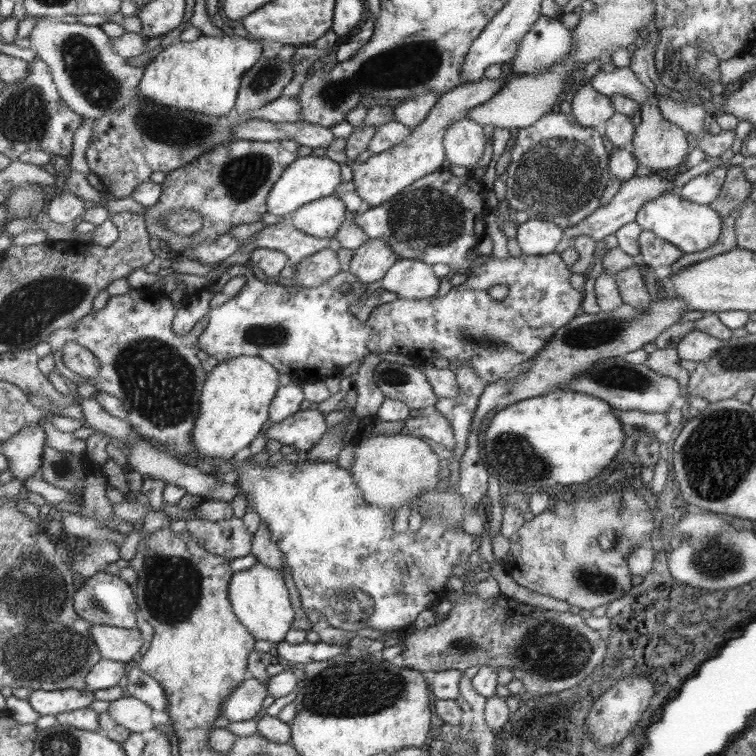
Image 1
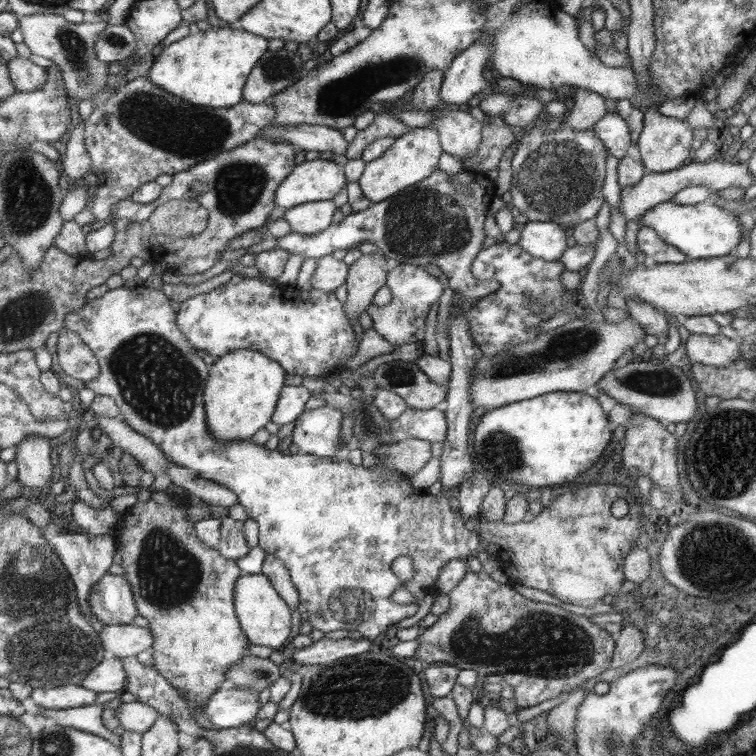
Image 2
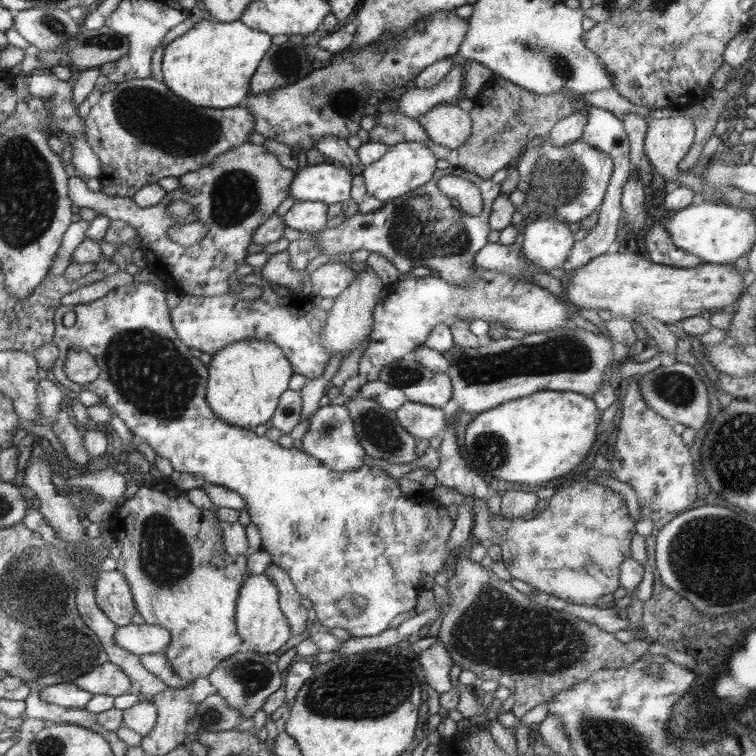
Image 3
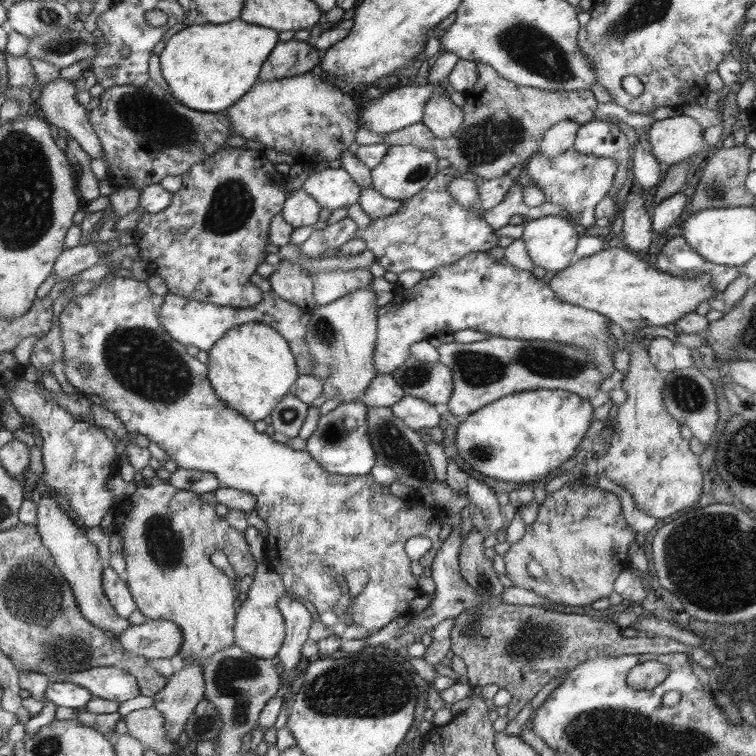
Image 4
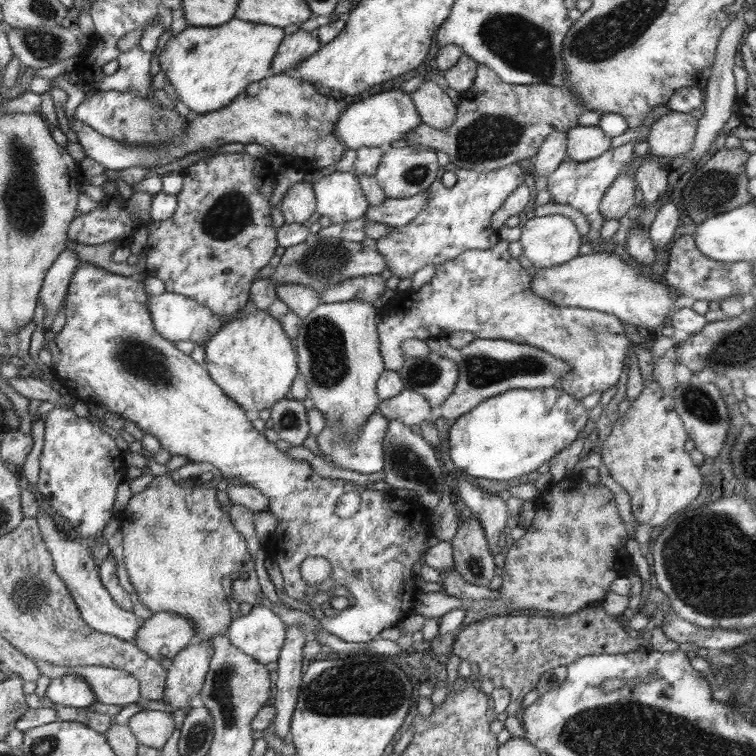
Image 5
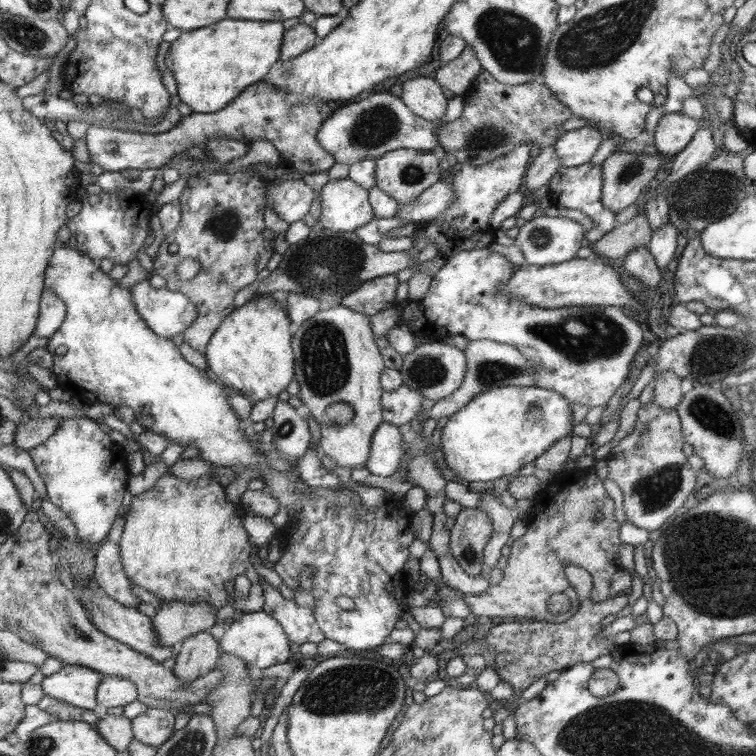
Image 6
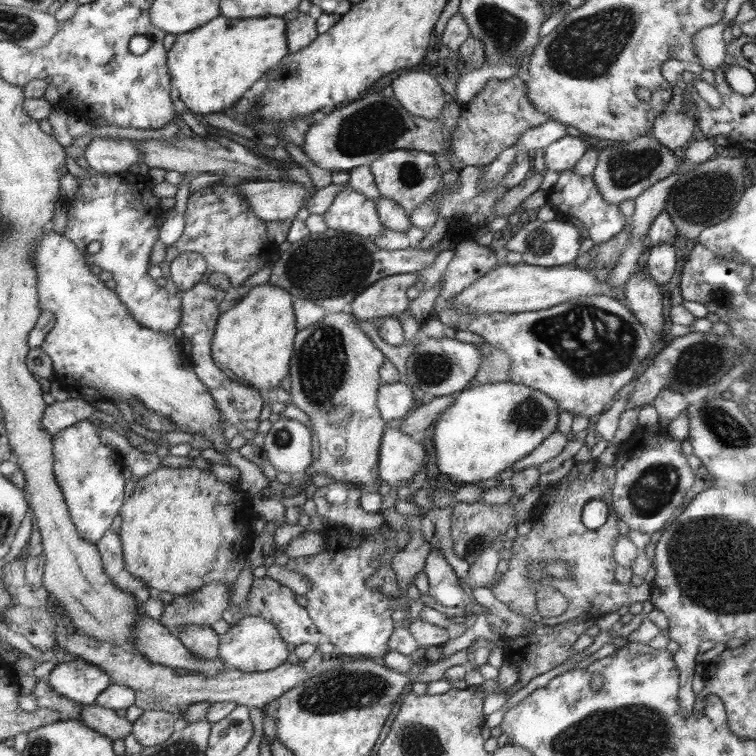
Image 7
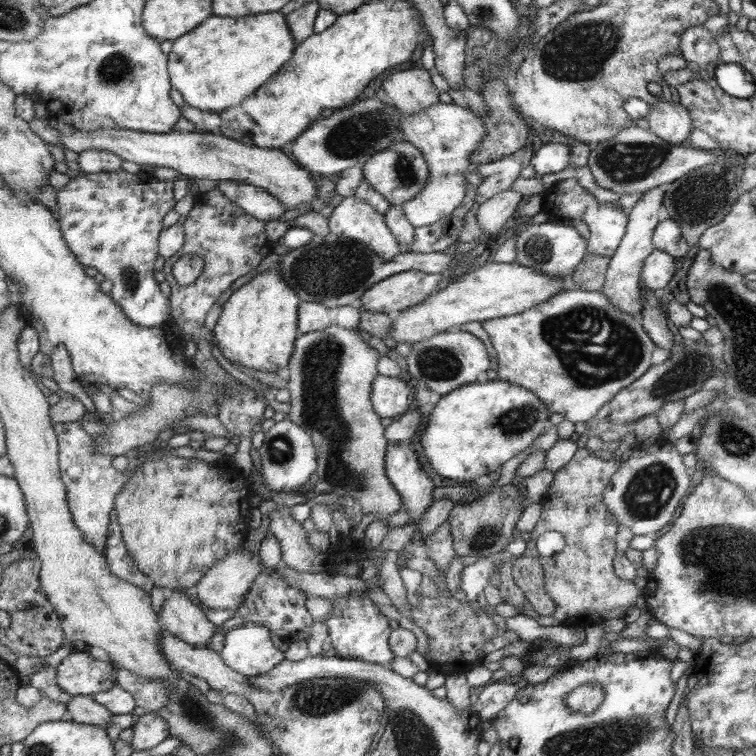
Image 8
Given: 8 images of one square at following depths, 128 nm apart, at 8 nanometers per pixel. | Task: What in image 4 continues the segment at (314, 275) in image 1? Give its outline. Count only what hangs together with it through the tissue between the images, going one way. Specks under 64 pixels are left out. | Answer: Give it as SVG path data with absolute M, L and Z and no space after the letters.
M362 268L319 273L314 280L315 301L318 305L330 304L354 290L362 290L372 286L372 278L371 272Z

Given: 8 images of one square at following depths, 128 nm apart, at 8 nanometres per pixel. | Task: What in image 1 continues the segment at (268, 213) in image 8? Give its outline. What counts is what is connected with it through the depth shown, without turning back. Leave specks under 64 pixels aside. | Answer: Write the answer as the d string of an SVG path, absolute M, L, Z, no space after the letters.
M336 196L303 205L288 218L291 226L314 238L332 238L336 236L342 224L344 202Z

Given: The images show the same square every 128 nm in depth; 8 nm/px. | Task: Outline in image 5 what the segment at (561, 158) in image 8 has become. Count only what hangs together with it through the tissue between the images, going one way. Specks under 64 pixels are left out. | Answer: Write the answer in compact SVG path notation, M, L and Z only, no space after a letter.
M579 124L568 129L566 135L567 157L574 158L576 162L586 162L608 152L611 148L612 138L608 138L598 125L584 126Z

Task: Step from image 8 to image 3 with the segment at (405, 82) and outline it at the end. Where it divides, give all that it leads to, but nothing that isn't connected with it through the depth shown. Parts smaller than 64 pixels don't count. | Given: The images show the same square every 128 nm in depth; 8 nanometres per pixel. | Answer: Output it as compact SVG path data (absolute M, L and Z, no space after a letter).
M440 103L416 118L432 141L449 149L458 149L471 140L472 118L458 104Z

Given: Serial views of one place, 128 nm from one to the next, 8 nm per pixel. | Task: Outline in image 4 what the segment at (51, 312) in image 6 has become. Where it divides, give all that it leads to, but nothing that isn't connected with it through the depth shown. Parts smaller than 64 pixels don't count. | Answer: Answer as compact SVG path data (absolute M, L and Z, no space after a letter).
M94 244L66 248L56 260L53 267L53 274L56 276L56 283L68 280L71 276L79 275L99 262L100 254Z

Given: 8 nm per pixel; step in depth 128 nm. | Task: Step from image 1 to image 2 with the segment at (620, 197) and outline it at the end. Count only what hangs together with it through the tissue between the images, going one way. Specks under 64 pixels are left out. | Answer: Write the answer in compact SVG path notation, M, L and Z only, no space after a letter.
M715 156L712 160L705 163L694 160L688 166L681 166L679 169L670 172L647 172L636 186L630 189L622 189L620 200L620 211L622 211L626 221L636 221L642 218L643 214L652 208L658 207L664 202L673 201L678 191L689 188L690 186L706 186L710 191L719 191L726 194L732 188L748 189L754 185L754 175L750 173L746 163L733 164L730 161L721 160L720 156Z

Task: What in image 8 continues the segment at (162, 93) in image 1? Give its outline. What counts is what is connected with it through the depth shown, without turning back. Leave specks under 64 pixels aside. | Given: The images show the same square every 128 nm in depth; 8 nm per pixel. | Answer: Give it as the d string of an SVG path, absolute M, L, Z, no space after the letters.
M282 12L238 18L213 14L198 28L173 41L169 52L171 60L168 61L172 86L182 94L186 104L220 114L226 109L242 104L247 97L262 87L264 82L274 77L291 60L298 44Z

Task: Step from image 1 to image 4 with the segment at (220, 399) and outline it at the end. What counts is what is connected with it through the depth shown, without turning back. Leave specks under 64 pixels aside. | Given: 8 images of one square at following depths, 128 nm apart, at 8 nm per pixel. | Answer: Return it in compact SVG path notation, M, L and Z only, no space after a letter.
M250 322L230 330L208 352L208 378L215 393L226 406L255 423L275 412L275 406L287 396L299 378L298 361L290 344L278 331L262 322Z

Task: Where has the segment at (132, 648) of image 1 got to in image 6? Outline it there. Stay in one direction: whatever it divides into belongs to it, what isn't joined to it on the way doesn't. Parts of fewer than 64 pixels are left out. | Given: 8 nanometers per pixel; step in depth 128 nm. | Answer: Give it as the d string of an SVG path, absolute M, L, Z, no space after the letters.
M208 601L164 602L152 618L160 645L178 647L181 642L216 624L216 607Z

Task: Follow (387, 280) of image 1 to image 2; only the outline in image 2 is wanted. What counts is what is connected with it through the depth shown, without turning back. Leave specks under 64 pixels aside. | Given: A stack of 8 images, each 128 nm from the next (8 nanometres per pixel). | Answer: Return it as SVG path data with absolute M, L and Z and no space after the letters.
M392 264L388 274L388 288L392 293L392 299L383 307L371 306L369 308L372 329L376 330L394 349L407 343L422 343L426 334L426 317L430 312L430 306L439 302L445 286L438 278L430 276L424 267L408 264Z

